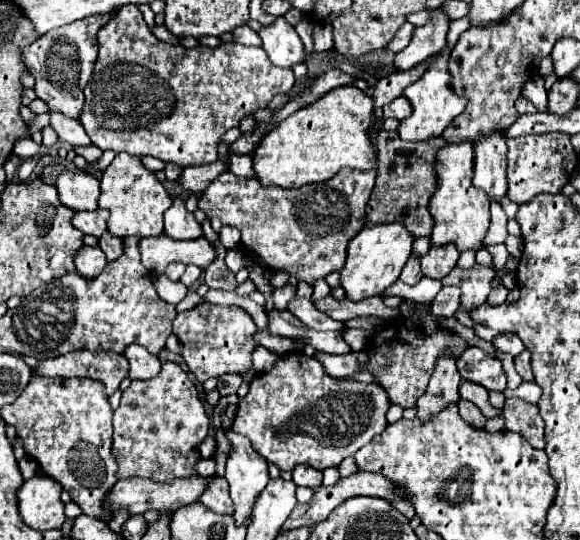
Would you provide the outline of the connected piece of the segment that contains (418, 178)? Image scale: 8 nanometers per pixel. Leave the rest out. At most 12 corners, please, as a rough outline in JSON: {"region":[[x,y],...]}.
{"region":[[378,133],[378,175],[366,227],[402,223],[430,237],[436,151]]}

